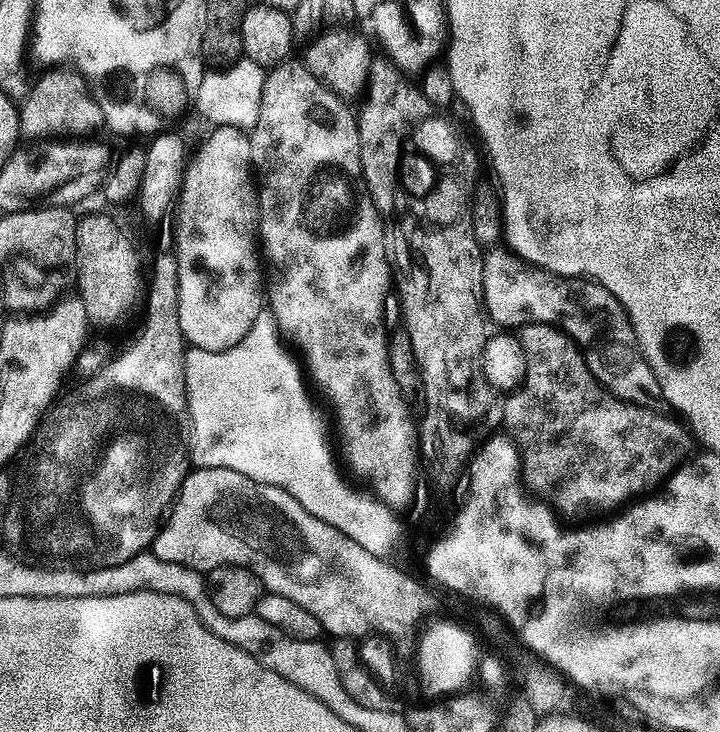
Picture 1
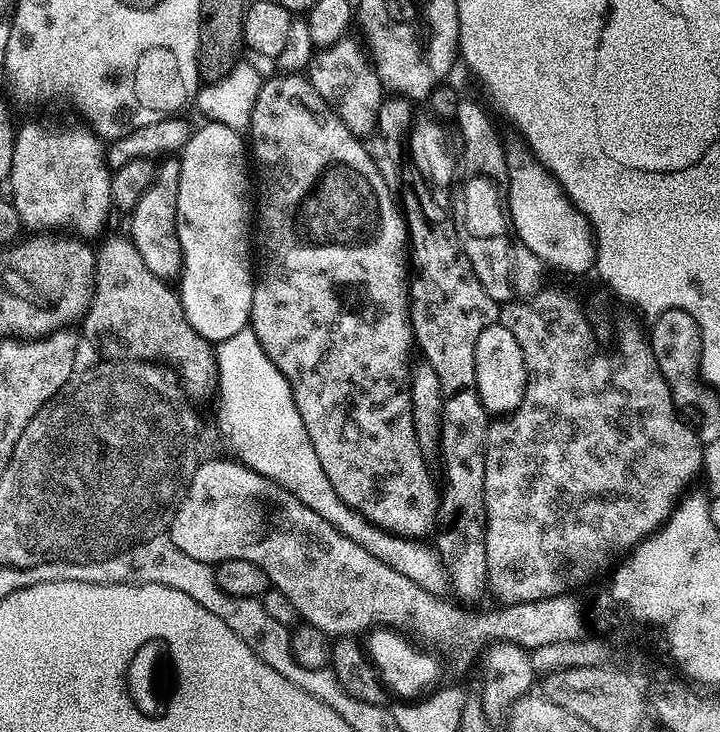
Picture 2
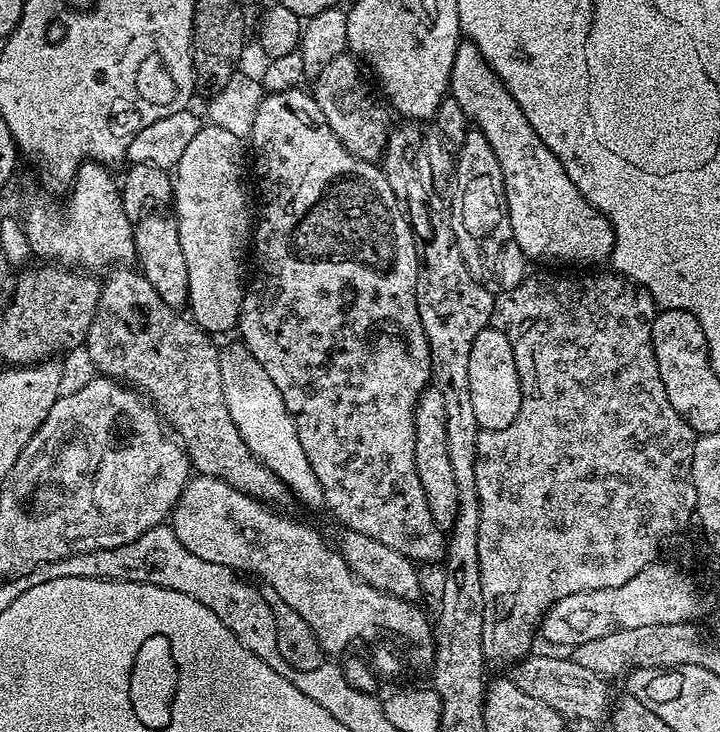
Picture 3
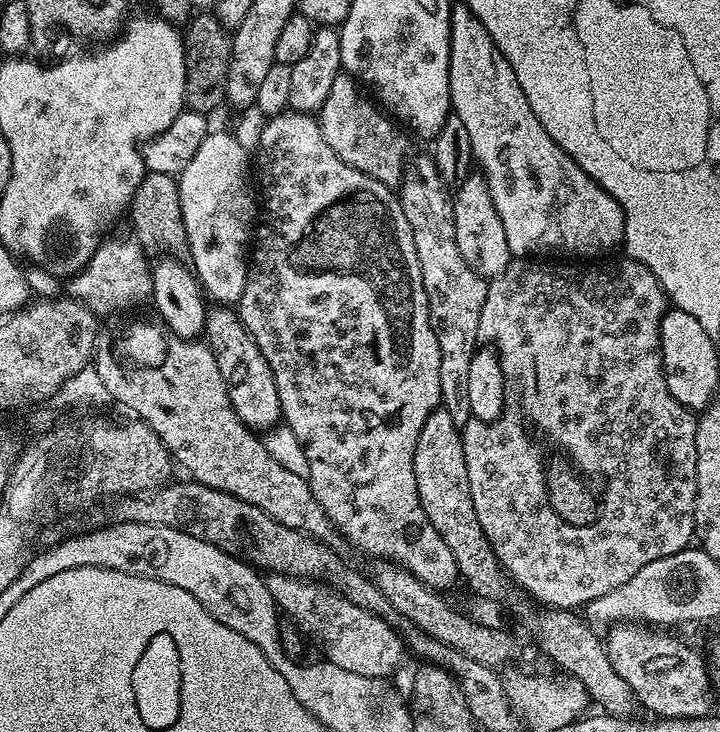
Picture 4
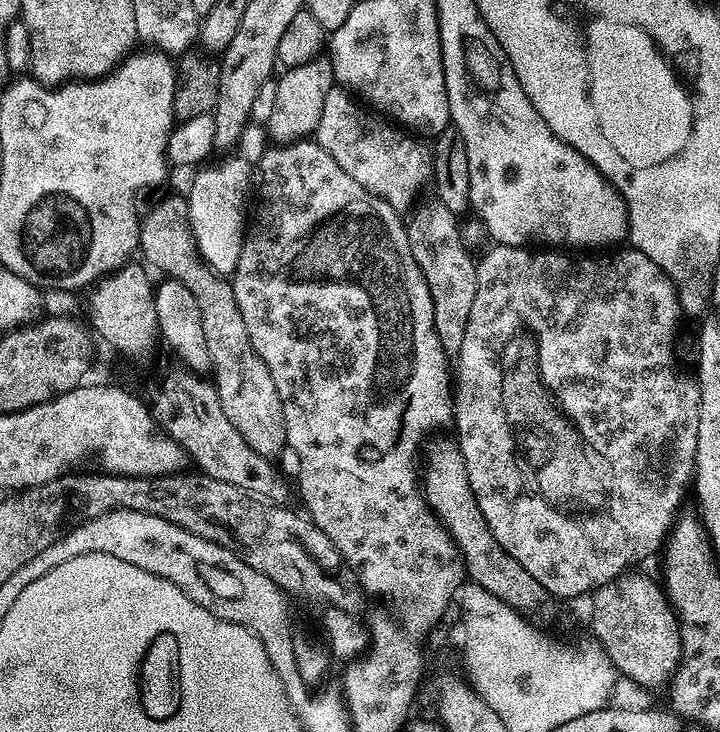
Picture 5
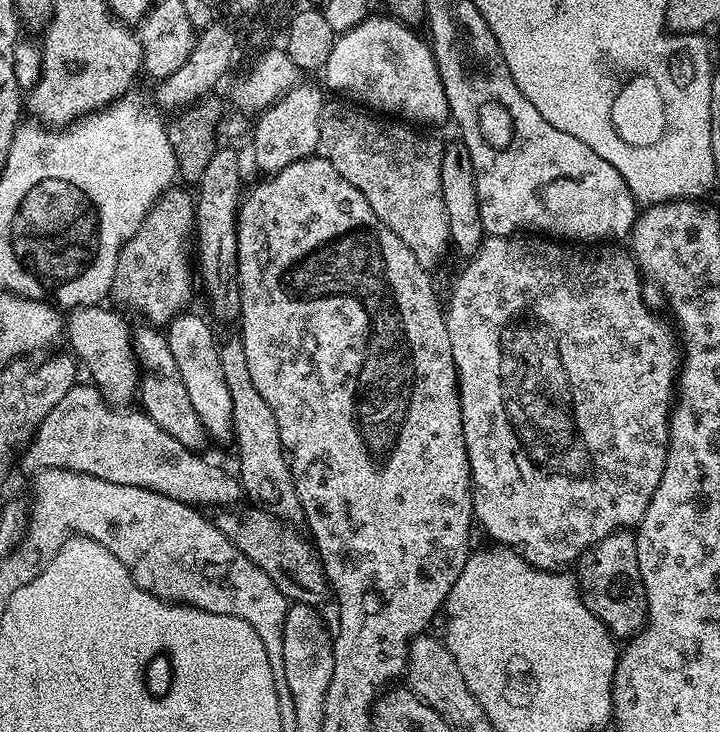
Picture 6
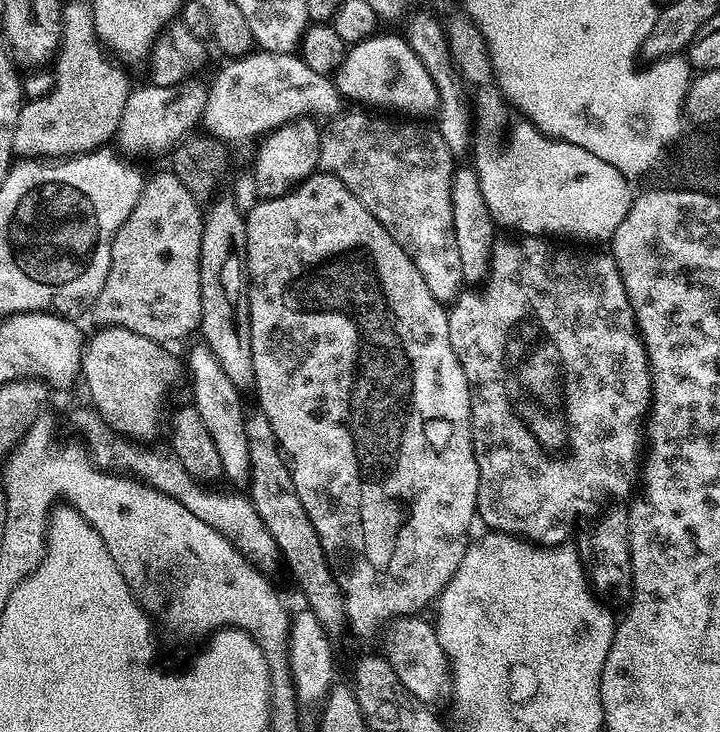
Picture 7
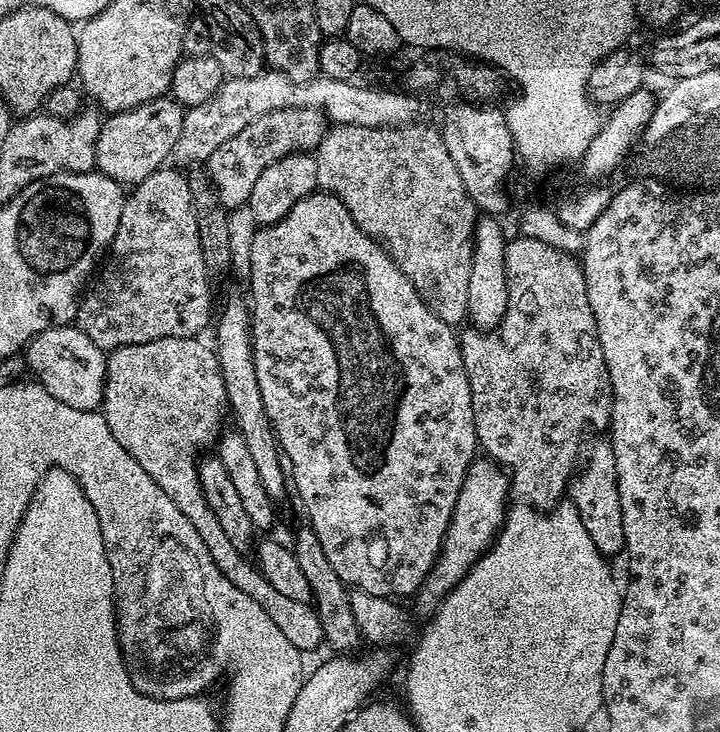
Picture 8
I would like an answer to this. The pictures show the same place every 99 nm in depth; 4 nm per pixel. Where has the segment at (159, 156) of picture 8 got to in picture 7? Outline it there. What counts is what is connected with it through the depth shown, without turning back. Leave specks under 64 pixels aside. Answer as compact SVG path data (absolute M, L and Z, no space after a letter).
M193 78L170 86L158 86L148 82L145 83L145 88L133 87L122 110L120 129L114 137L115 143L120 143L119 151L125 157L160 156L163 152L171 153L193 131L191 128L195 124L197 127L203 121L208 90L198 81L199 79Z

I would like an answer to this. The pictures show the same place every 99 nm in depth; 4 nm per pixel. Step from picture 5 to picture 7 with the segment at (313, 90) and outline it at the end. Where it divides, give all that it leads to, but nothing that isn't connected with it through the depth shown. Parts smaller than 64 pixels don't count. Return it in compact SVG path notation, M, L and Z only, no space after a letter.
M312 118L291 120L280 128L275 128L259 141L260 150L256 154L256 165L250 168L250 175L256 183L257 197L270 200L286 194L307 176L317 171L320 163L320 134L317 121Z

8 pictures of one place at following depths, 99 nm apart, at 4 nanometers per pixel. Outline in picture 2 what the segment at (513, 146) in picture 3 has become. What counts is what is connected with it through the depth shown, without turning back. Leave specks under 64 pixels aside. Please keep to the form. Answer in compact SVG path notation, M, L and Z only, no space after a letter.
M531 163L521 166L520 176L512 174L508 177L508 214L514 235L538 258L550 261L550 266L580 272L580 268L588 268L588 260L592 260L594 244L588 244L588 231L592 226L572 206L551 173L537 163Z

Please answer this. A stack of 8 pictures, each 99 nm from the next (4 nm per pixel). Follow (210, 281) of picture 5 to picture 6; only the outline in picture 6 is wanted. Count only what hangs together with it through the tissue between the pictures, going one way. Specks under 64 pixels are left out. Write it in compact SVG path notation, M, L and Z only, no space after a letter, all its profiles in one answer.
M232 334L229 340L221 339L219 346L222 375L226 377L226 386L230 389L230 402L234 402L232 433L234 441L236 440L236 452L240 455L240 487L247 498L249 496L252 499L249 501L255 507L263 508L285 522L303 521L302 502L298 502L298 490L294 486L289 457L278 434L278 422L274 422L274 410L270 410L270 406L262 399L262 394L258 394L254 381L250 379L244 342L239 335Z

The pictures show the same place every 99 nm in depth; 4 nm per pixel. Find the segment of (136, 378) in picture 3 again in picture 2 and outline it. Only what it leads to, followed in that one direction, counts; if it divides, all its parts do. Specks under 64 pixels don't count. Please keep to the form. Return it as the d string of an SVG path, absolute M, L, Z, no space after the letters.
M127 235L112 236L95 249L96 273L92 301L82 317L82 336L101 352L108 362L163 358L175 368L180 383L189 393L213 391L216 382L216 353L184 317L180 297L159 280L142 262L142 254Z

